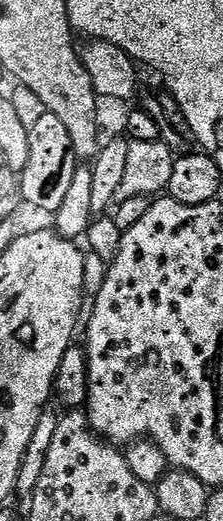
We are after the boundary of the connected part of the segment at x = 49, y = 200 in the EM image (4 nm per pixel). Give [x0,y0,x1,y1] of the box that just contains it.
[20,111,80,214]

